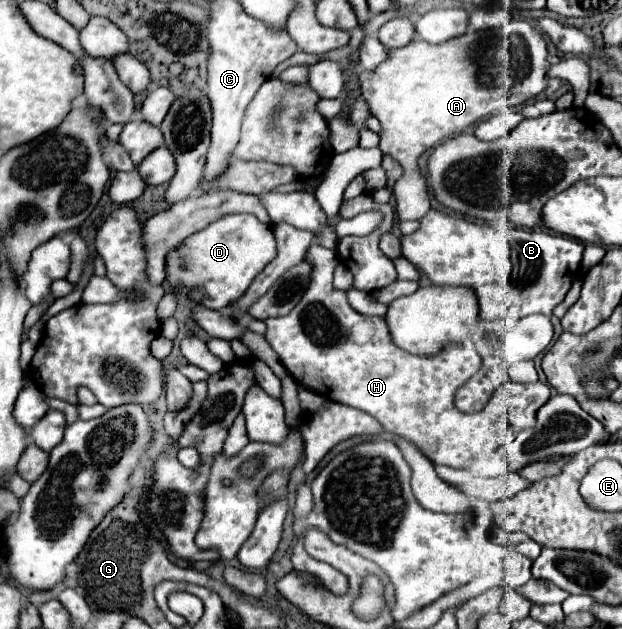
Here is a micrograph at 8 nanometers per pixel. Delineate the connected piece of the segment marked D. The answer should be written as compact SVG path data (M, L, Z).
M228 214L206 226L202 232L188 236L176 250L172 250L166 258L166 272L176 292L180 292L178 284L184 284L190 300L194 298L212 310L224 310L248 290L252 280L274 256L276 240L270 224L260 222L252 214Z

